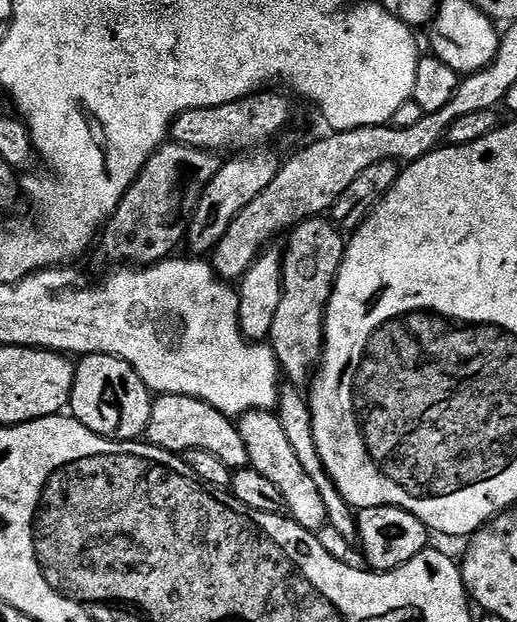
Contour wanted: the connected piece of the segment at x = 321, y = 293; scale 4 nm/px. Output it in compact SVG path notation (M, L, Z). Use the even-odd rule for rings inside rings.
M316 216L304 218L290 231L291 239L287 242L287 251L282 251L283 260L283 295L281 305L277 307L277 316L273 316L273 328L269 345L279 361L282 375L288 383L303 388L314 379L317 367L323 360L323 326L327 322L327 305L331 303L331 293L335 287L335 278L343 263L345 234L330 217Z

